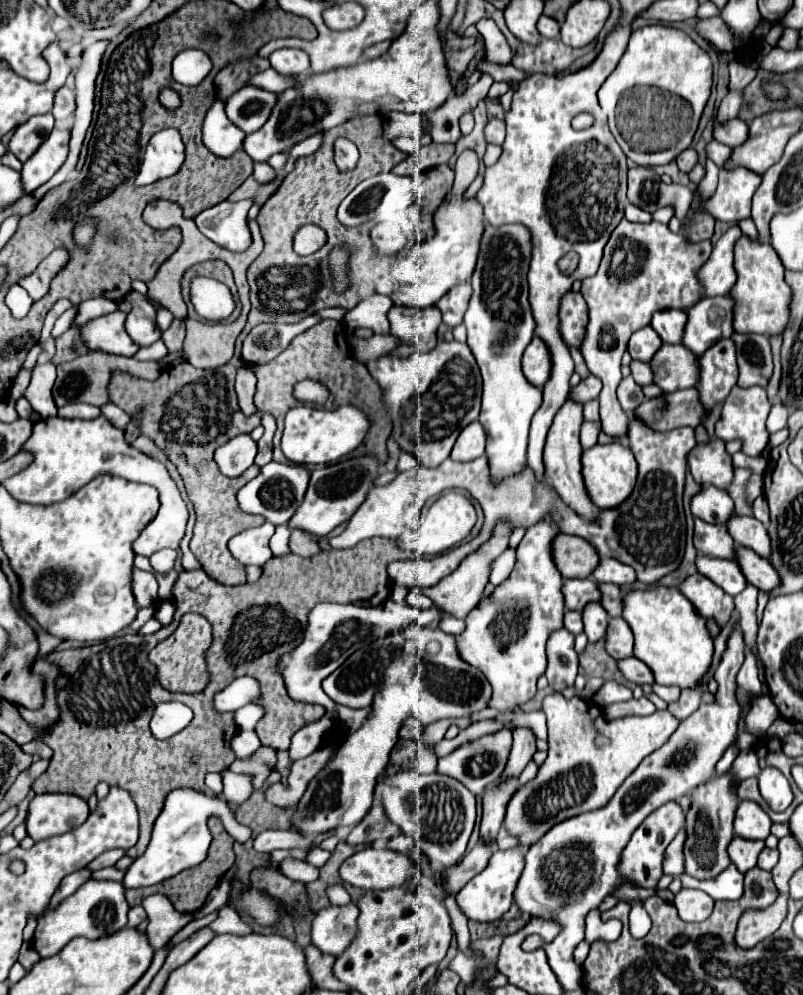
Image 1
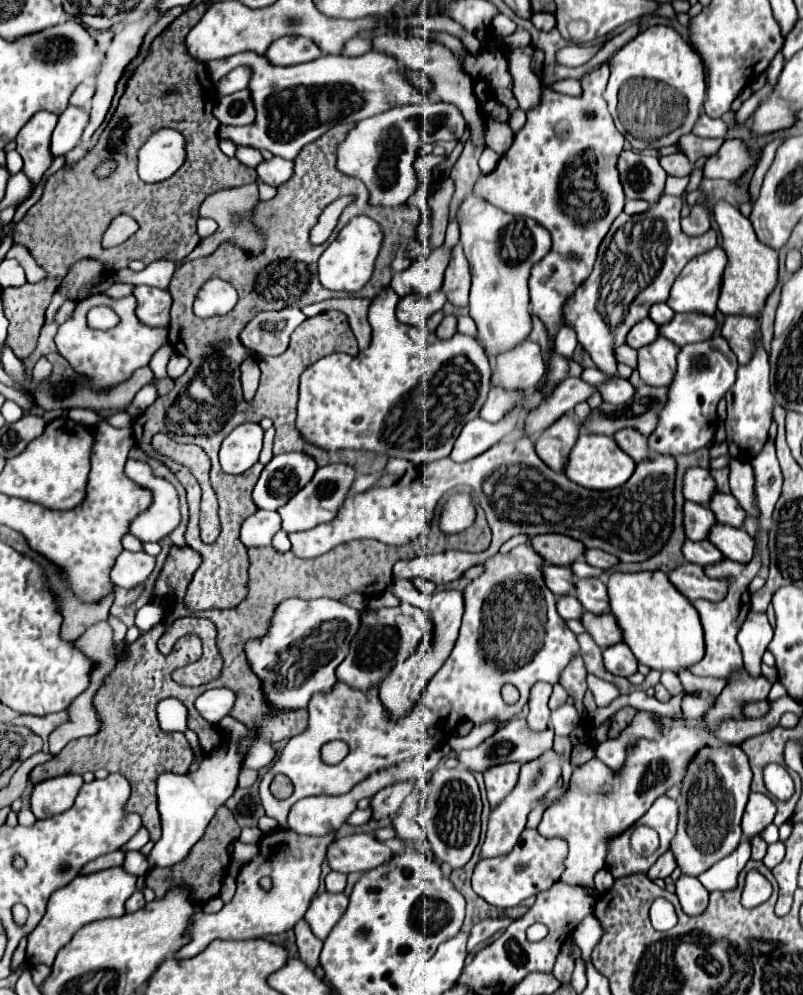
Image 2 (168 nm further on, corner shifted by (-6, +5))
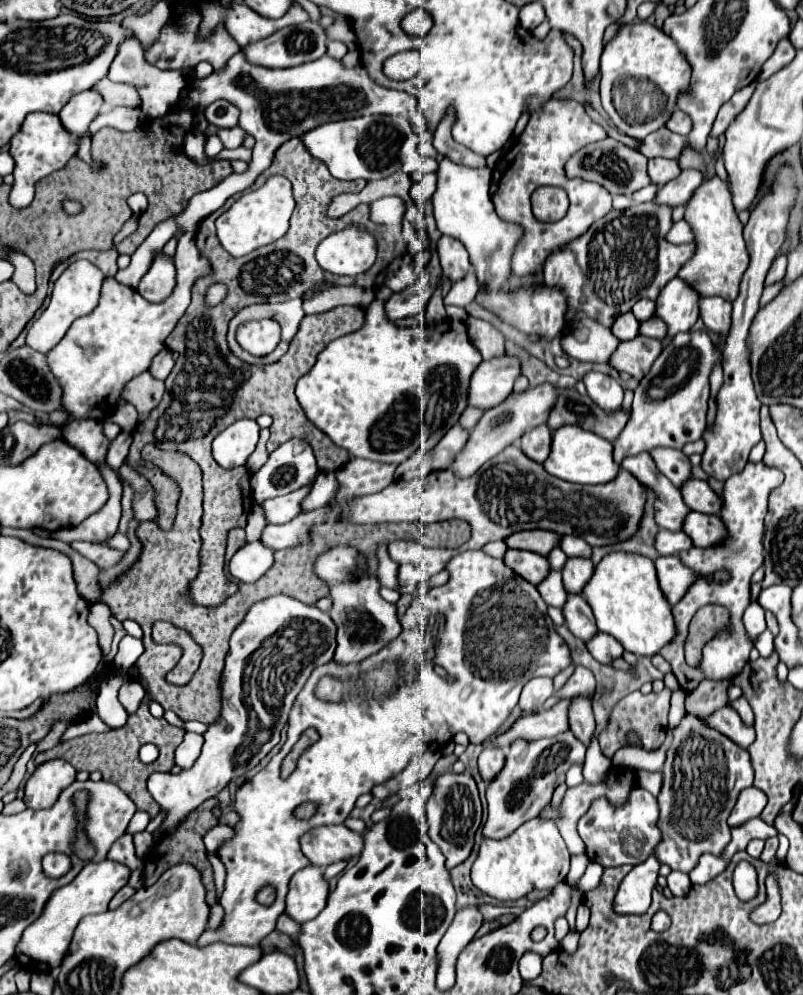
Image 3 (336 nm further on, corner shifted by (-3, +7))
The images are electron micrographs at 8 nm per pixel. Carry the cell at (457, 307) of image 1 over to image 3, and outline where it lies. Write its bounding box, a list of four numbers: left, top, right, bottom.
[437,235,469,283]

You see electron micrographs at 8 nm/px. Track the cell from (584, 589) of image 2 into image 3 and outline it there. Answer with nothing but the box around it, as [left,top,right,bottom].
[563,557,593,595]

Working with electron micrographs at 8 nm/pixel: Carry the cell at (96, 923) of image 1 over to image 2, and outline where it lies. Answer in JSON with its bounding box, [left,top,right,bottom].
[26,867,136,965]

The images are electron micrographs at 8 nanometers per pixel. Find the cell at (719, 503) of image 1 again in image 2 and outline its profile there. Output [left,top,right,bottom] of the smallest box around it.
[682,467,716,505]

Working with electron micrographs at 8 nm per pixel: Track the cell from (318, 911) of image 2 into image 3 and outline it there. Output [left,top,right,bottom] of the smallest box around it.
[285,865,329,923]

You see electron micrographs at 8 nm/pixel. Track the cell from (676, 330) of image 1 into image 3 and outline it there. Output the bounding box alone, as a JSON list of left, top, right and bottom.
[633,299,655,321]

